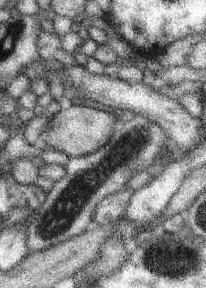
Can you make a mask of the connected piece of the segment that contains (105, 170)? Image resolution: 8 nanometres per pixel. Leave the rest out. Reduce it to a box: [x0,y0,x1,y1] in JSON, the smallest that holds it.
[26,115,170,253]

